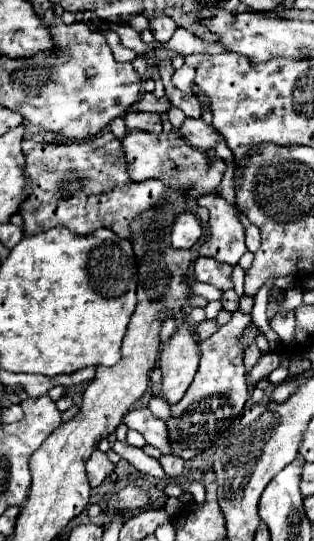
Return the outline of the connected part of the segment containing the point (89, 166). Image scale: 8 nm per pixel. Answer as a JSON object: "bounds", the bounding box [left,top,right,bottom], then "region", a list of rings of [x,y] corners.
{"bounds":[21,130,165,238],"region":[[[109,130],[77,144],[39,144],[23,140],[23,154],[27,160],[27,176],[33,184],[33,192],[21,206],[27,236],[47,232],[61,224],[81,236],[109,228],[121,238],[129,238],[131,220],[139,212],[155,206],[165,190],[159,180],[133,182],[129,178],[121,142]]]}

